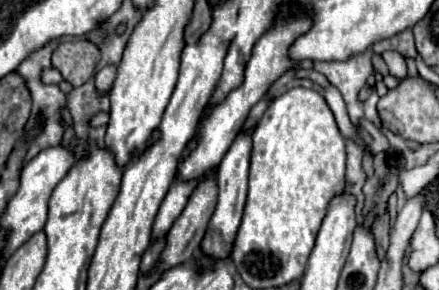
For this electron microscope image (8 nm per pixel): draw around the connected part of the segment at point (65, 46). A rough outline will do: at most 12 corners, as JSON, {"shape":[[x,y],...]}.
{"shape":[[90,40],[62,42],[52,56],[72,86],[92,78],[100,50]]}

